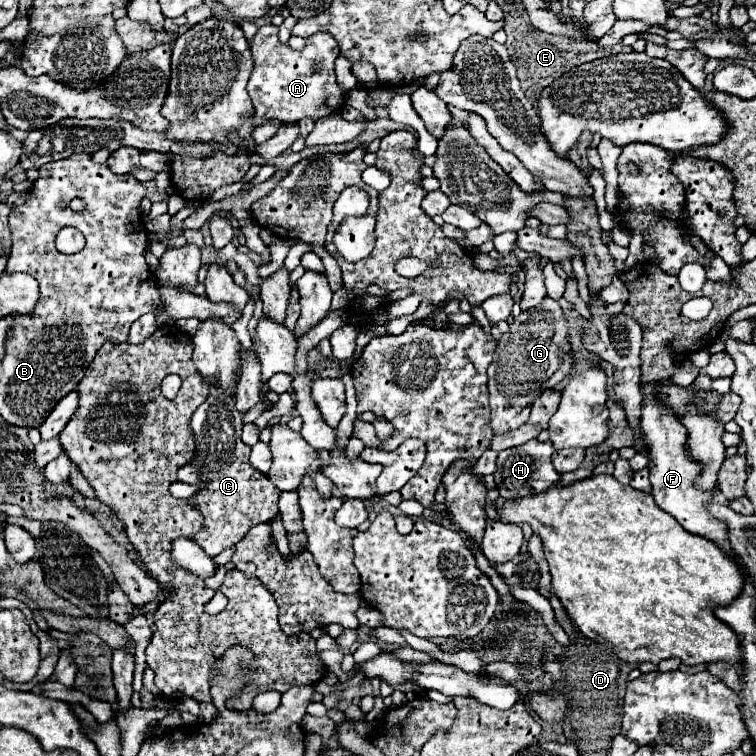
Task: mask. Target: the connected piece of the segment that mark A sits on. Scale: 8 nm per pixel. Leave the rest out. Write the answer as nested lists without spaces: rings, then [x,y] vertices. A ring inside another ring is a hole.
[[[268,23],[258,29],[254,39],[250,41],[250,47],[254,57],[254,71],[248,81],[248,91],[254,105],[254,127],[270,119],[276,119],[280,123],[298,123],[304,117],[312,117],[314,121],[318,121],[344,109],[346,91],[338,85],[334,75],[334,61],[340,51],[330,33],[314,33],[310,39],[306,39],[306,47],[302,51],[296,51],[288,43],[282,43],[278,39],[278,27]],[[314,67],[318,67],[316,73],[310,71]]]

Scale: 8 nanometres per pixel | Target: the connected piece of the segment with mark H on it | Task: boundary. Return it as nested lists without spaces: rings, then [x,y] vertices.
[[[532,439],[524,445],[518,445],[514,449],[506,449],[498,453],[498,469],[494,473],[494,481],[496,487],[500,491],[500,497],[504,499],[520,499],[520,497],[528,497],[528,495],[538,495],[544,493],[546,489],[550,489],[560,475],[554,471],[550,455],[554,453],[554,447],[550,441],[540,443],[538,439]]]

